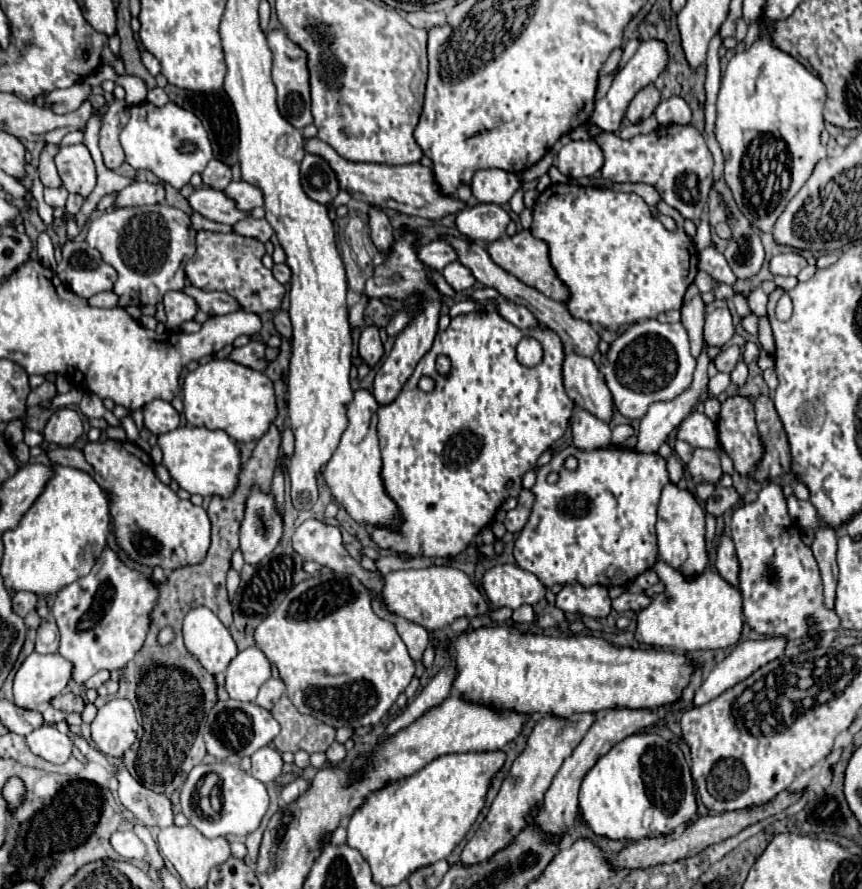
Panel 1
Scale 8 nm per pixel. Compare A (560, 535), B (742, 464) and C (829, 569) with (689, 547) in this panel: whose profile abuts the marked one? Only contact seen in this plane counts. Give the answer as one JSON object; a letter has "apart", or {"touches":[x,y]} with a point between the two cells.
{"A":{"touches":[656,518]},"B":"apart","C":"apart"}

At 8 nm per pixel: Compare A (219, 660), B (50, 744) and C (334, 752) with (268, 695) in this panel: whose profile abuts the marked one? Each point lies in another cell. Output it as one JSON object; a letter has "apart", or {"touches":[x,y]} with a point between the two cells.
{"A":"apart","B":"apart","C":"apart"}

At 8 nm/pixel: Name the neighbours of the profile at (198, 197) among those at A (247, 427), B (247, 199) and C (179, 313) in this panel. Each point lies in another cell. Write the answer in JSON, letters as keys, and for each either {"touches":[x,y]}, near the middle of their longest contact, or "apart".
{"A":"apart","B":{"touches":[236,203]},"C":"apart"}

